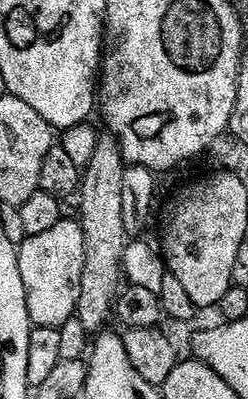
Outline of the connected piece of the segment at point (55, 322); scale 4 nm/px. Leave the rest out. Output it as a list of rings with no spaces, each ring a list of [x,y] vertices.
[[[65,217],[53,229],[45,233],[28,235],[18,244],[21,281],[25,285],[25,297],[29,317],[35,327],[60,329],[70,319],[76,318],[77,301],[81,297],[81,273],[85,273],[85,233],[83,226],[71,217]]]

